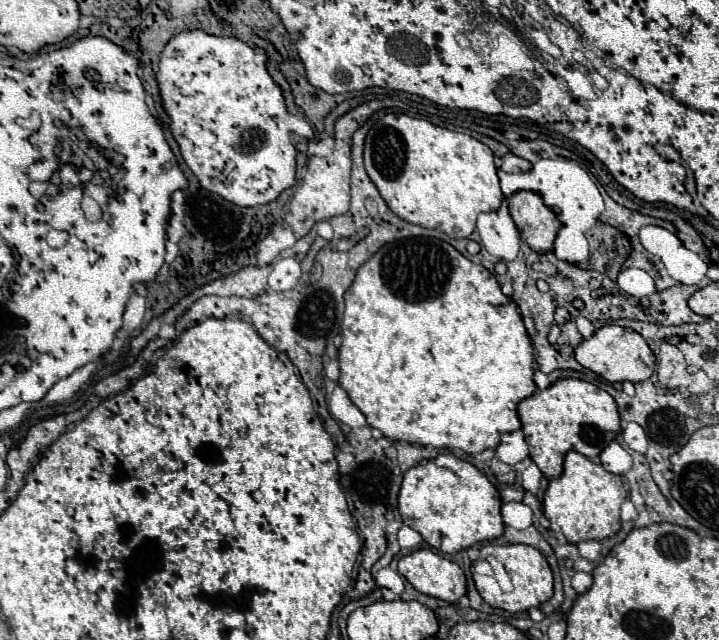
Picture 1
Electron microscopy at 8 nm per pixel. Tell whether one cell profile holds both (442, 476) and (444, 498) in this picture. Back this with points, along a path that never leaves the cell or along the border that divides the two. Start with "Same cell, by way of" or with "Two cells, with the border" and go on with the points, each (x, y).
Same cell, by way of (446, 488)

